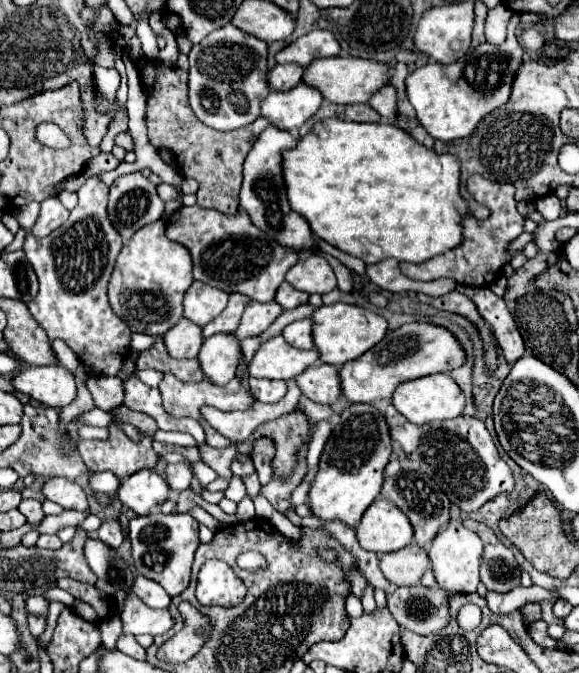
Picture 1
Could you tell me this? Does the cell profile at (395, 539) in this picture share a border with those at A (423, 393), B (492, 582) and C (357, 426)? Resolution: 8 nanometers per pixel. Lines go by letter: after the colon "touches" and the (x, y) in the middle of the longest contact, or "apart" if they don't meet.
A: apart
B: apart
C: touches (365, 510)

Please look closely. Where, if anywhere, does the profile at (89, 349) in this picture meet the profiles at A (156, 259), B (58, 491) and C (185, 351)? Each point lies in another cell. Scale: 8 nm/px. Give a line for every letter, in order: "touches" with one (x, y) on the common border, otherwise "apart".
A: touches (107, 293)
B: apart
C: apart

